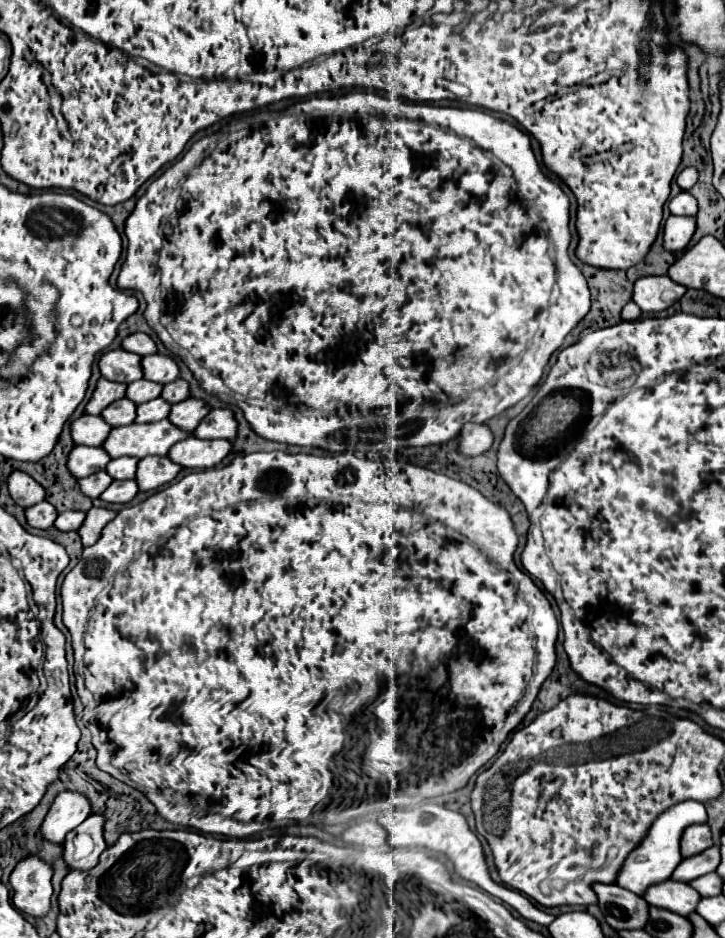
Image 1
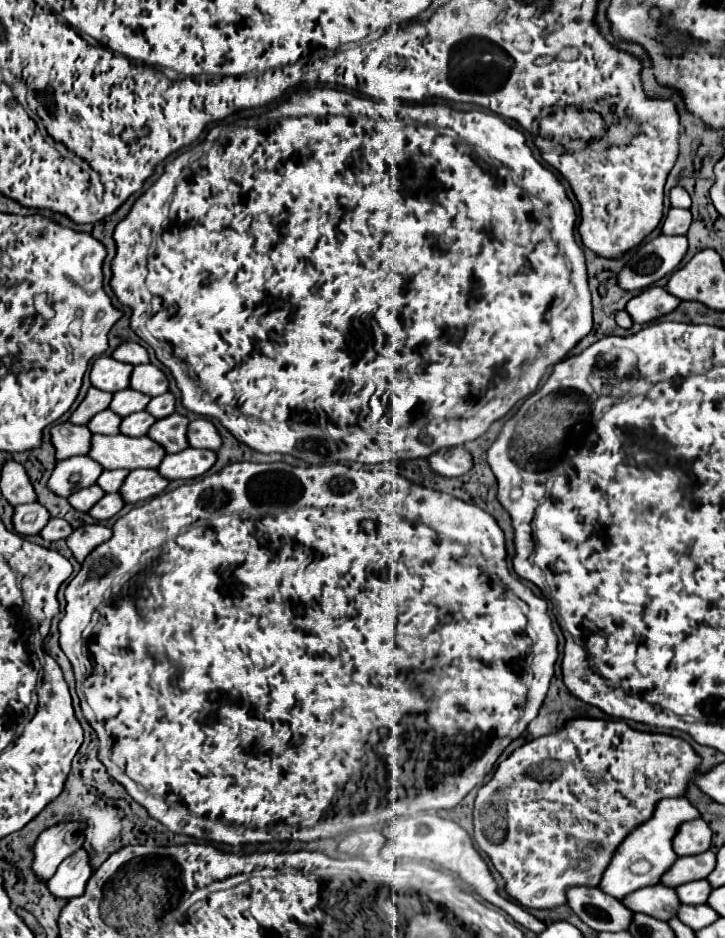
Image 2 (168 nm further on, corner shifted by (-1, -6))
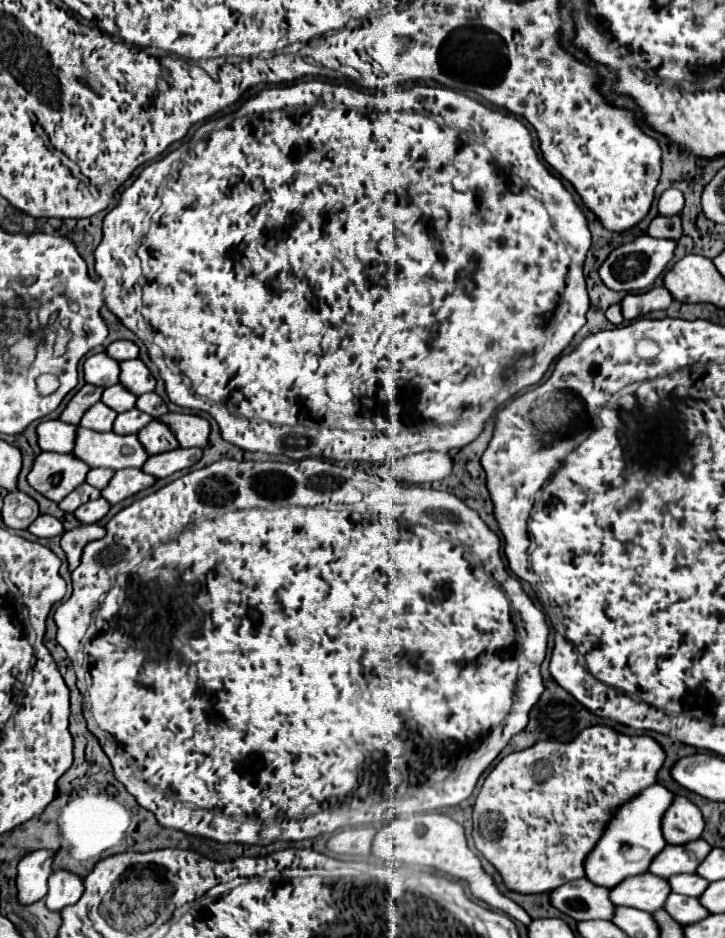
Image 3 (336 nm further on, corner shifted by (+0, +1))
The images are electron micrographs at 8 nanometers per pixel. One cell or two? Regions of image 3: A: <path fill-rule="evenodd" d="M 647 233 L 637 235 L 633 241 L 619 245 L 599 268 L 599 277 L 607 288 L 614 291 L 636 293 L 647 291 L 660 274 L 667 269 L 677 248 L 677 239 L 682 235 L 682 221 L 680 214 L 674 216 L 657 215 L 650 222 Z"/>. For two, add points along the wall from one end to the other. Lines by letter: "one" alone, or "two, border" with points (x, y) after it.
A: two, border (646, 233), (655, 237), (670, 237), (676, 241)

